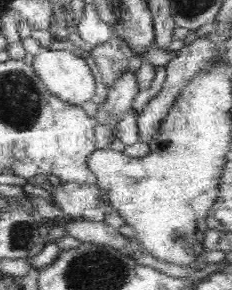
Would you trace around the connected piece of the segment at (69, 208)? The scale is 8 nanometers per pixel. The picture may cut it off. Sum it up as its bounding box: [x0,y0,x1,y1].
[49,182,102,217]

